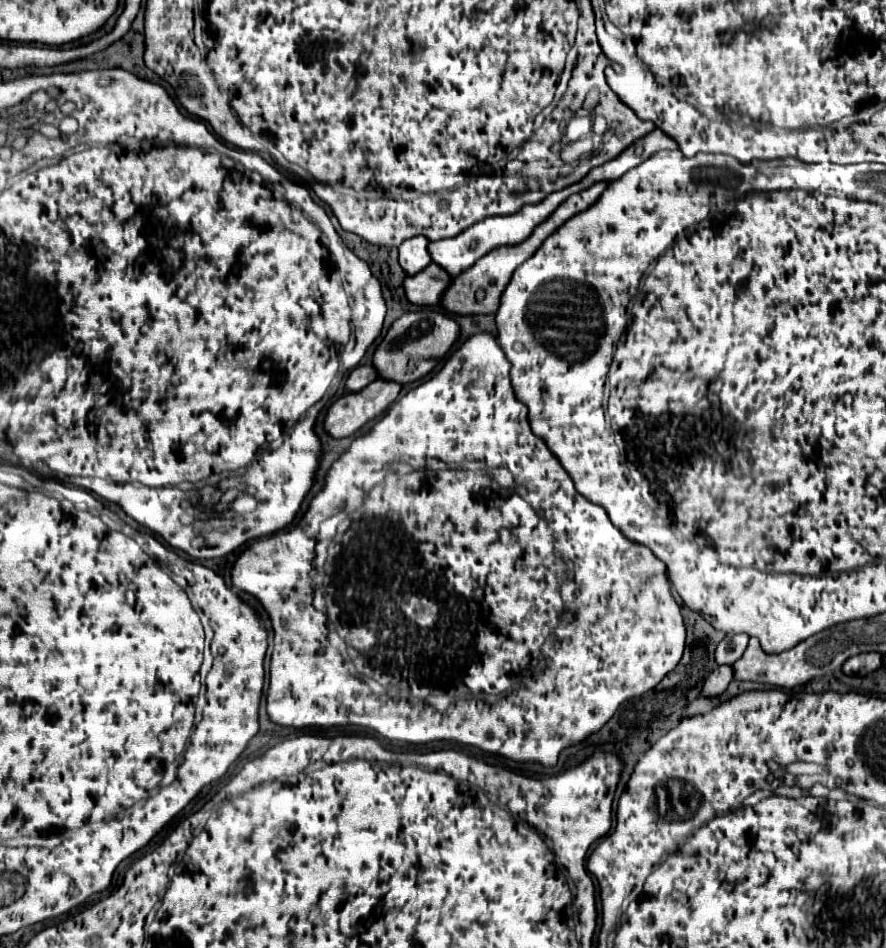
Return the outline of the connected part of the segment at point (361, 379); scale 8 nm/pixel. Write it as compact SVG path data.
M368 364L368 366L356 366L356 368L350 372L348 380L346 380L346 392L358 392L358 390L362 390L364 386L368 386L370 382L374 382L376 378L378 378L378 372L372 370L370 364Z

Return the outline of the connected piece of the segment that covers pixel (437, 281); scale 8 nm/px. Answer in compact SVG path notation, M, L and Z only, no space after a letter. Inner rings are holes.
M428 264L422 272L406 276L404 292L412 304L434 306L440 302L440 296L448 288L450 280L452 278L438 264Z

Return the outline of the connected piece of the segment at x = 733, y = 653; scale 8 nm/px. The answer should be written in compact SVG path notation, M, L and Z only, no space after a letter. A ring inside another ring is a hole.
M744 634L726 636L716 648L716 664L732 666L742 656L746 644L748 644L748 636L744 636Z

